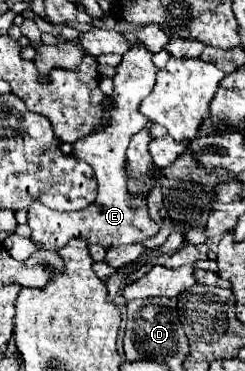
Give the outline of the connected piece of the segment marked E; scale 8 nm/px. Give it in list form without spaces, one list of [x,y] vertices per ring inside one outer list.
[[[131,48],[123,62],[117,66],[115,74],[115,88],[109,96],[111,104],[109,110],[103,110],[103,128],[85,136],[83,140],[73,142],[71,156],[85,160],[99,182],[99,194],[93,204],[79,212],[57,212],[43,204],[29,206],[29,226],[33,230],[31,240],[43,250],[59,250],[71,238],[81,236],[89,240],[89,244],[101,244],[105,248],[113,248],[119,244],[141,244],[145,238],[151,238],[159,232],[159,226],[149,216],[137,216],[135,208],[143,208],[143,200],[133,200],[127,194],[127,174],[125,174],[125,152],[131,142],[131,136],[145,128],[147,118],[139,112],[141,100],[151,92],[155,84],[155,66],[151,56],[145,48]]]

